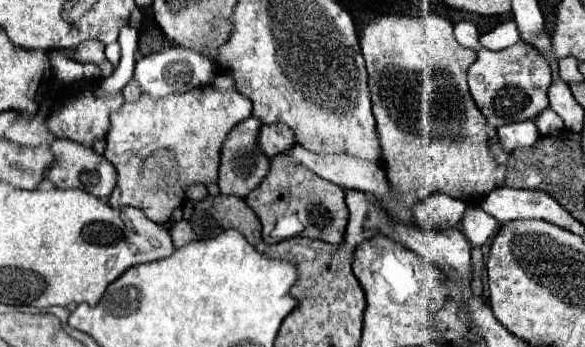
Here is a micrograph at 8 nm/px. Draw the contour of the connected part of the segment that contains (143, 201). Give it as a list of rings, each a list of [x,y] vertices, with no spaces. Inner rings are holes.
[[[199,86],[183,94],[167,98],[151,98],[143,94],[137,102],[123,104],[121,110],[111,114],[111,130],[107,134],[105,158],[117,168],[117,190],[109,196],[109,206],[135,206],[157,224],[165,224],[173,210],[183,202],[185,194],[153,192],[141,186],[141,164],[159,148],[175,152],[179,164],[179,184],[185,190],[191,184],[215,184],[221,160],[221,148],[231,128],[251,116],[251,100],[239,92],[219,92],[213,86]]]

